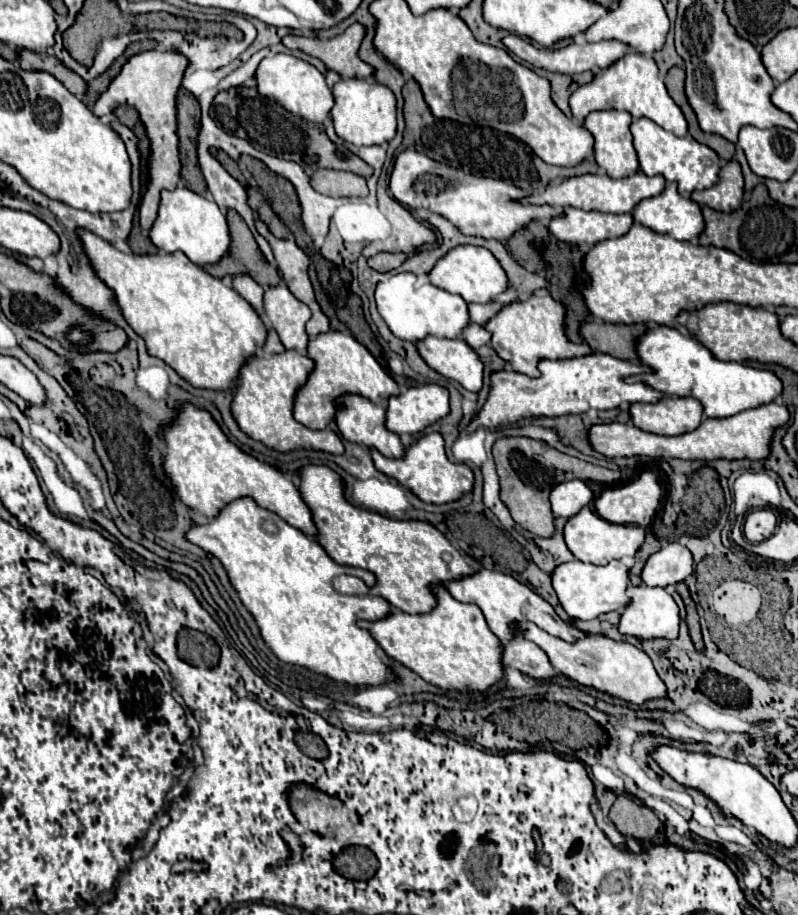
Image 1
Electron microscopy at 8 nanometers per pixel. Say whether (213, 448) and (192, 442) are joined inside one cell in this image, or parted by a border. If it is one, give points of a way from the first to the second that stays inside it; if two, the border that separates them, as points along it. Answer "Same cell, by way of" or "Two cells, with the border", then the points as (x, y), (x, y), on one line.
Same cell, by way of (203, 444)

